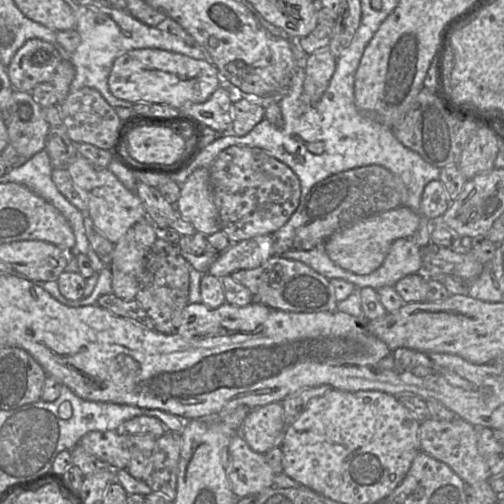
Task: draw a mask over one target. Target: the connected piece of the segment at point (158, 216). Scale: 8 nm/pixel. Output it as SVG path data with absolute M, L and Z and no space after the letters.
M138 181L135 194L145 208L146 217L157 228L170 228L170 223L179 218L177 203L167 202L158 188Z

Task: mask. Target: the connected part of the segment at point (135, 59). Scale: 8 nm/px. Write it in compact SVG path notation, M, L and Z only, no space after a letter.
M153 48L130 50L123 53L113 62L107 85L110 93L120 100L131 103L155 103L180 109L184 105L203 103L209 99L220 86L217 68L206 61L196 60L188 56Z

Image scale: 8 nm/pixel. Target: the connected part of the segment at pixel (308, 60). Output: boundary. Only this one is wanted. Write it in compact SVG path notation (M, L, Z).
M327 47L305 57L302 102L306 106L315 105L321 99L335 71L336 60Z

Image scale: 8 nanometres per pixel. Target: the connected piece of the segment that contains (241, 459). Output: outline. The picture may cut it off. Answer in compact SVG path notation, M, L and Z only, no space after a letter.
M240 433L228 447L228 480L237 498L258 495L273 486L274 471L264 454L250 448Z

